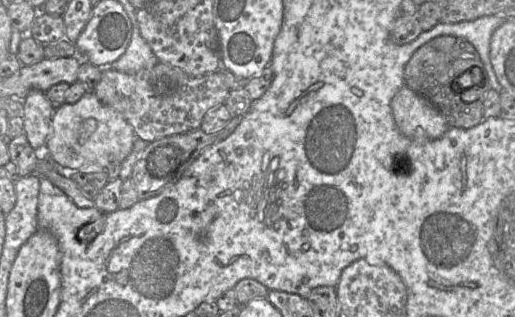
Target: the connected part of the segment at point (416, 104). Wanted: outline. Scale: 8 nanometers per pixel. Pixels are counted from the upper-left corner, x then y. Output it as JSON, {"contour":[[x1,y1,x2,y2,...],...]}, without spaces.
{"contour":[[403,85,390,102,394,123,404,136,436,141,449,126,440,111,423,95]]}

